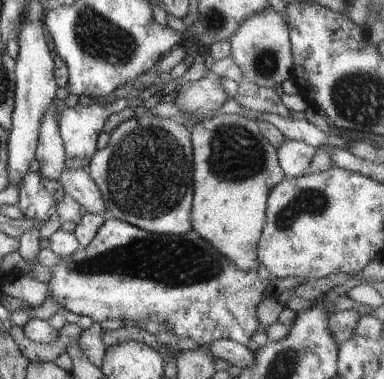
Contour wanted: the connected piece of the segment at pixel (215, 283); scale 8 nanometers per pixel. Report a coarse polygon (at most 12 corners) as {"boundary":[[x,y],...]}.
{"boundary":[[106,219],[48,296],[246,345],[269,280],[195,230]]}

